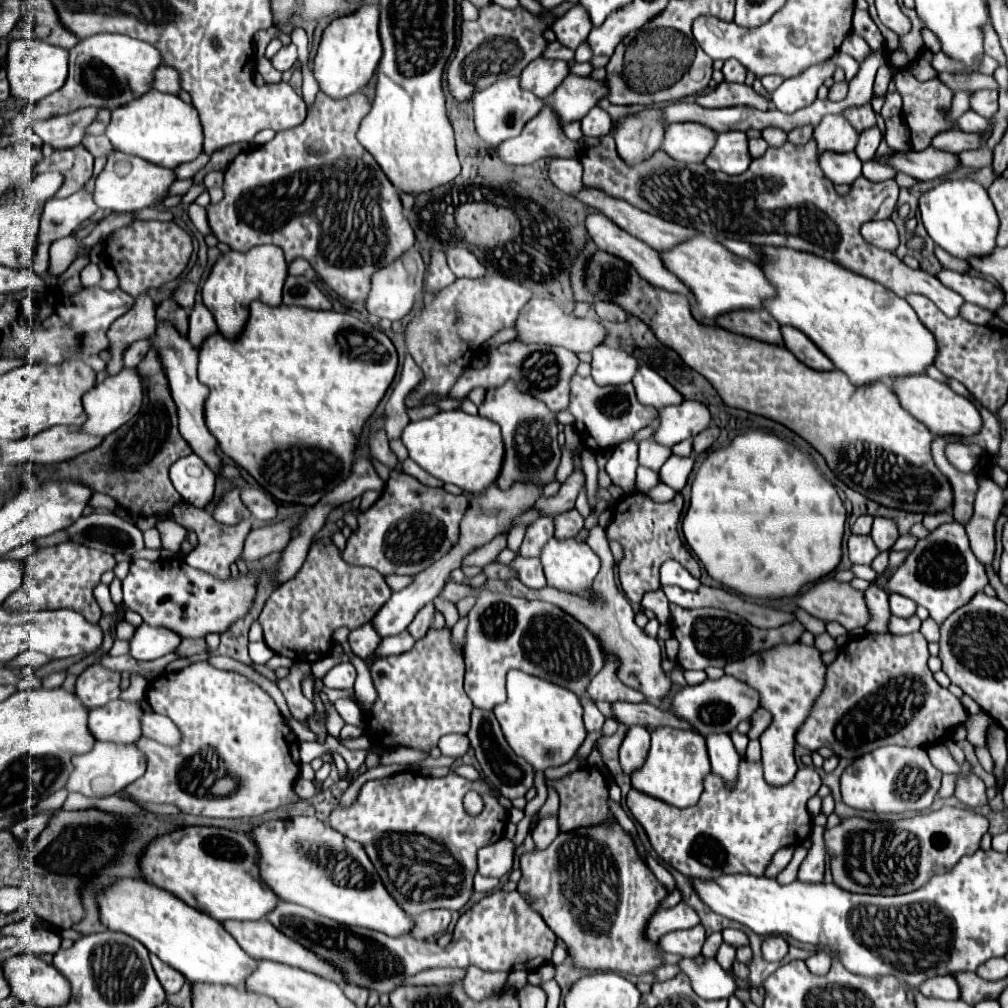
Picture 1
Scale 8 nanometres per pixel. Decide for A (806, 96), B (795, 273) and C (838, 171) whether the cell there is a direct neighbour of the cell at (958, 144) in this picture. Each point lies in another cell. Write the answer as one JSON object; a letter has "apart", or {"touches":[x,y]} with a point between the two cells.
{"A":"apart","B":"apart","C":"apart"}

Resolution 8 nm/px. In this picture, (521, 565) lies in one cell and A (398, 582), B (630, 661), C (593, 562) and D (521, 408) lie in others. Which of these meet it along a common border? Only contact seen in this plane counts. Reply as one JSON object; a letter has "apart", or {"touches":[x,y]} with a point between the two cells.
{"A":"apart","B":{"touches":[531,587]},"C":{"touches":[543,570]},"D":"apart"}

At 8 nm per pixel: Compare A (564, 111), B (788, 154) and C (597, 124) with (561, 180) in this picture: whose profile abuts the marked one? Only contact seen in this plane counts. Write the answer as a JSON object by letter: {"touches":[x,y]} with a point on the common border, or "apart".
{"A":"apart","B":{"touches":[582,172]},"C":"apart"}

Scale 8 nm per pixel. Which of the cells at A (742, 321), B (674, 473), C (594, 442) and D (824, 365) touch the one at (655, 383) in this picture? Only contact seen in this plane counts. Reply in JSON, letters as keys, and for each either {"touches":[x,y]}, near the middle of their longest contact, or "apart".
{"A":"apart","B":"apart","C":{"touches":[640,401]},"D":"apart"}

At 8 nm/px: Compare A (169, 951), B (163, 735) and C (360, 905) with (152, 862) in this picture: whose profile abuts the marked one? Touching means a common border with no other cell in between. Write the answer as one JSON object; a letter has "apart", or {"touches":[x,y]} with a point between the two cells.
{"A":{"touches":[182,900]},"B":"apart","C":{"touches":[261,870]}}

